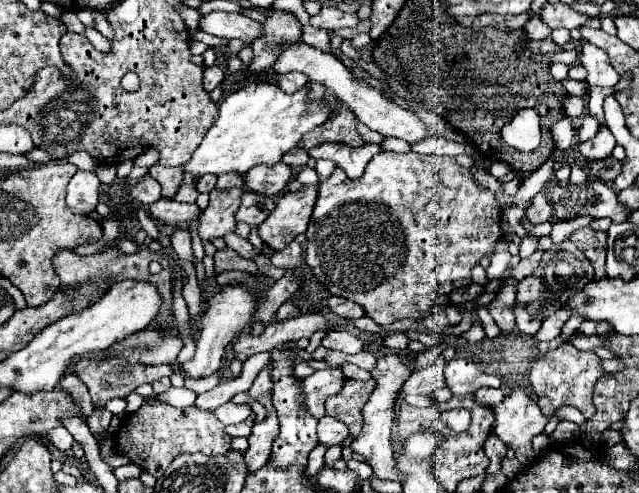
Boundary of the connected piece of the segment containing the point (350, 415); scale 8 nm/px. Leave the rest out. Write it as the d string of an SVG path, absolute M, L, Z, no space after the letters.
M345 379L343 391L339 391L337 395L331 395L325 401L327 415L343 421L349 427L349 435L353 439L355 439L355 435L361 435L361 431L363 431L361 407L367 403L375 385L377 385L375 379L371 379L371 381Z

